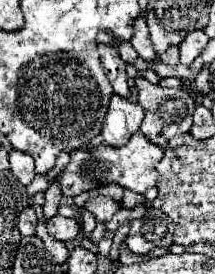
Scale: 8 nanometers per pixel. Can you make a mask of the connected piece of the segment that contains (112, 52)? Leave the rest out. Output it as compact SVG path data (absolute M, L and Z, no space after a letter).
M97 45L99 49L99 57L101 57L101 63L103 63L103 69L115 89L117 95L121 97L127 97L129 95L129 85L127 85L127 63L119 57L117 49L113 45Z

